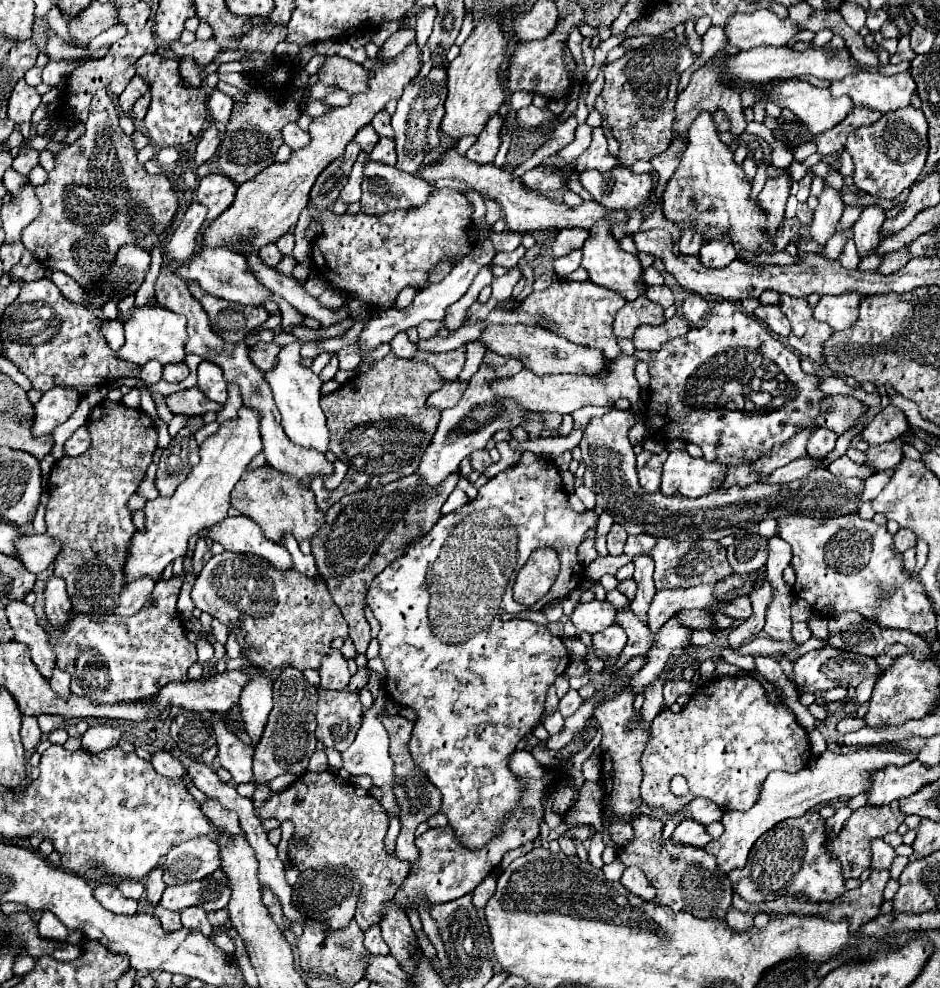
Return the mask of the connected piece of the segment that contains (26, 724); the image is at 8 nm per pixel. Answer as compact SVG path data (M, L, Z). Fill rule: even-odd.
M25 717L23 719L23 725L21 725L21 741L23 741L23 747L27 753L31 753L39 741L43 739L43 733L39 729L39 723L35 717Z

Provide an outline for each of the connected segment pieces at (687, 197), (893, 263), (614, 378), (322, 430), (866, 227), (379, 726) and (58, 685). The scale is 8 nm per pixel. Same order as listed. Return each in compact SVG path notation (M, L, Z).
M703 111L693 121L681 163L667 181L663 193L663 217L679 227L693 225L705 241L729 237L739 259L741 251L749 251L753 255L779 253L785 251L789 243L797 243L801 237L799 219L783 219L783 225L779 225L775 235L767 235L767 213L759 207L757 199L751 199L749 195L751 181L745 177L743 167L733 161L733 151L721 143L711 115Z
M903 247L901 251L895 251L895 253L887 255L887 257L881 261L881 265L879 265L877 271L883 273L883 275L891 275L891 273L899 271L907 261L909 261L909 247Z
M619 355L617 359L611 361L607 373L599 375L535 375L527 369L517 373L511 379L499 379L491 383L491 389L497 395L503 397L513 397L519 401L525 409L531 411L559 411L559 413L573 413L579 407L585 405L613 405L619 397L627 397L631 401L631 409L640 414L643 411L641 401L639 401L639 392L641 387L635 379L635 361L637 357L627 357Z
M299 343L283 347L277 359L279 359L277 367L273 371L265 373L265 381L269 383L269 387L273 391L273 399L275 399L279 413L281 413L281 425L283 425L287 437L299 447L307 447L307 449L315 449L315 451L325 453L327 443L329 443L329 431L325 425L323 409L319 405L319 399L321 399L319 375L315 375L311 369L307 369L299 363L301 361Z
M869 205L863 209L861 217L853 225L855 233L855 245L861 257L867 257L877 245L879 245L879 227L885 221L885 211L879 205Z
M378 697L374 701L371 707L372 711L367 711L363 715L363 725L361 725L355 741L349 745L349 749L345 749L339 755L341 755L341 761L343 761L343 769L347 773L353 773L353 775L369 775L373 779L373 783L377 787L381 787L381 791L383 791L381 805L385 807L385 811L389 815L399 815L399 805L397 805L393 789L391 789L391 785L393 785L393 761L389 757L389 737L387 737L383 723L377 719L378 713L385 708L385 702L384 697Z
M59 667L53 669L53 677L51 677L49 685L51 685L51 689L55 691L55 695L59 695L61 699L67 699L69 693L71 693L71 691L69 691L69 675L67 675L65 671L61 671Z

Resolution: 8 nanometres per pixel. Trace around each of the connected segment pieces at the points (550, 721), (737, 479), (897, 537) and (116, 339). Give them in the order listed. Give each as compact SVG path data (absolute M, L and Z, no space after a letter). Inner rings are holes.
M555 711L551 717L547 717L545 719L545 729L551 733L551 735L555 735L555 733L561 733L563 731L563 717L561 717L561 713L559 711Z
M743 463L743 465L737 465L737 467L735 465L729 465L729 471L727 471L727 479L723 483L723 489L733 487L733 485L745 487L745 485L749 485L753 481L757 481L757 475L751 471L751 465L749 463Z
M899 529L899 531L893 535L893 541L895 541L895 549L897 549L899 553L905 553L909 547L915 545L917 537L915 537L915 533L913 533L911 529Z
M117 319L117 321L105 321L103 323L103 335L107 337L107 345L117 353L123 343L125 343L125 331L123 331L123 323Z

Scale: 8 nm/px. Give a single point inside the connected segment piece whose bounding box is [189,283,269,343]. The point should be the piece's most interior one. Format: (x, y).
(232, 321)

